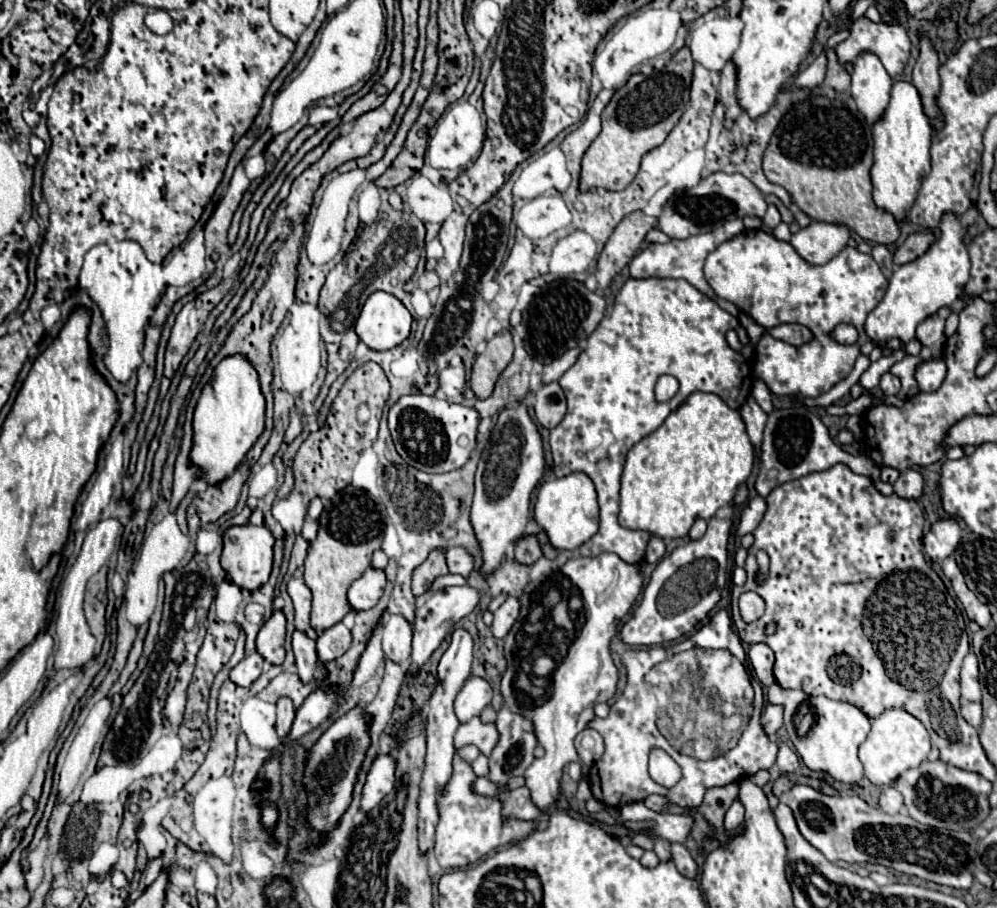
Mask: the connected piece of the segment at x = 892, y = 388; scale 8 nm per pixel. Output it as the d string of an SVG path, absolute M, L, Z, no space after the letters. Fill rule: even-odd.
M885 373L885 375L881 377L879 389L883 391L883 395L885 395L885 397L891 397L891 395L895 395L895 393L901 389L901 383L899 383L899 379L897 379L895 375Z

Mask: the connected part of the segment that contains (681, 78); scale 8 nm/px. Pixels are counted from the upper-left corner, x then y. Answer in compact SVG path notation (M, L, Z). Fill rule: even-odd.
M683 47L661 71L655 71L651 77L633 75L621 89L615 91L601 113L601 133L593 145L589 145L581 161L579 191L591 191L599 187L607 191L619 191L635 179L641 157L653 147L659 147L683 115L689 101L691 73L693 59L689 49Z

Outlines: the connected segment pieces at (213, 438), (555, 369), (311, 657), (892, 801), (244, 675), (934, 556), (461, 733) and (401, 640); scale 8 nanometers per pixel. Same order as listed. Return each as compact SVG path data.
M243 355L223 359L211 381L203 387L203 393L195 407L193 417L193 447L189 453L191 465L199 469L199 475L207 485L217 485L237 469L247 451L255 445L265 427L265 399L259 387L257 371Z
M569 349L569 351L565 351L561 357L553 359L549 365L543 365L541 383L547 385L547 383L551 383L551 381L557 381L557 379L577 361L577 355L579 355L579 349Z
M301 631L293 633L293 653L295 653L295 663L297 663L297 675L303 683L327 679L329 673L319 663L319 657L315 651L315 641L309 639Z
M889 787L889 789L883 789L883 791L881 791L879 805L881 805L881 809L883 809L885 813L895 815L895 813L903 807L903 797L901 797L901 793L899 793L895 787Z
M251 653L231 669L231 681L241 687L249 687L261 675L261 671L263 671L263 657L259 653Z
M947 517L939 519L931 525L931 531L923 537L923 549L929 561L943 561L953 555L957 543L961 539L961 527L957 519Z
M479 717L469 719L467 723L461 723L457 733L455 733L455 747L461 749L467 743L473 743L479 747L479 751L483 755L489 755L493 751L493 747L497 745L497 729L495 725L485 725L481 723Z
M401 615L383 619L383 653L397 665L405 665L411 653L411 625Z

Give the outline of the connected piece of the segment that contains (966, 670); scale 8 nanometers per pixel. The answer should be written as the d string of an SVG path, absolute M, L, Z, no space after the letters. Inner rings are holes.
M969 651L969 655L963 659L963 665L961 665L961 697L973 703L981 703L979 669L977 669L977 657L973 651Z

